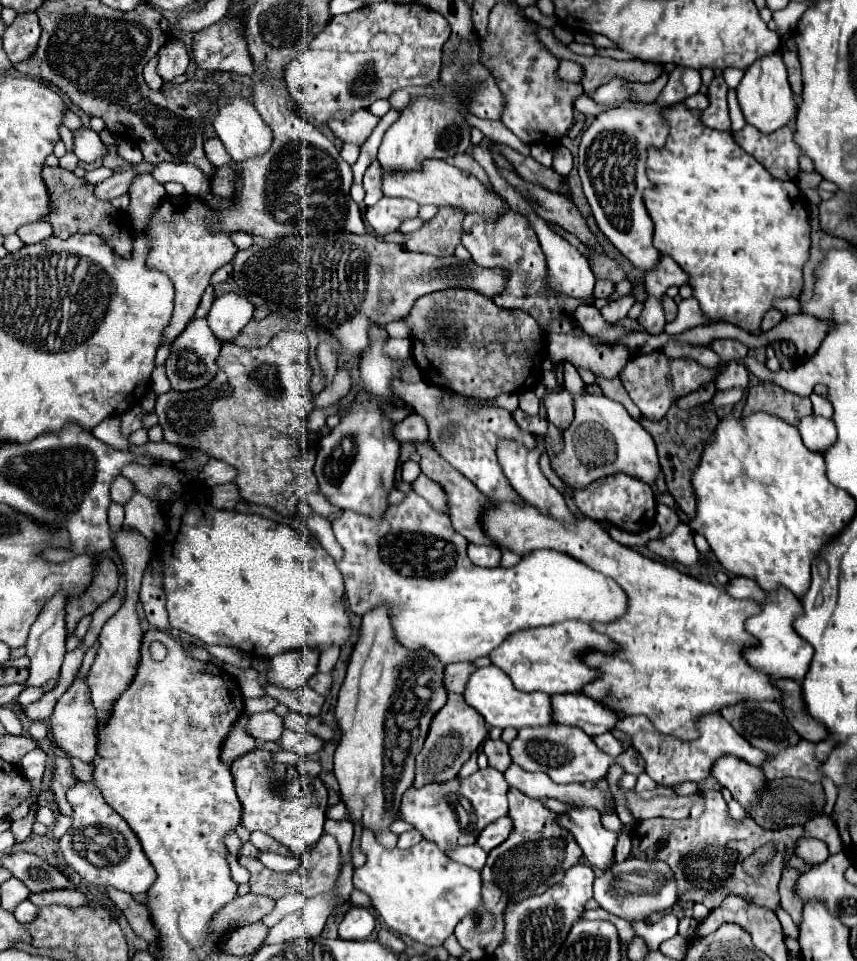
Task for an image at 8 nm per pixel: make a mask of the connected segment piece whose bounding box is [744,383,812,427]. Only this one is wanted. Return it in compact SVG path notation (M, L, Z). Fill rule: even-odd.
M762 383L752 391L748 389L744 409L746 409L746 413L766 411L770 415L784 419L788 425L794 425L794 427L798 427L798 419L812 413L810 399L792 395L792 393L788 393L782 387L776 387L772 383Z

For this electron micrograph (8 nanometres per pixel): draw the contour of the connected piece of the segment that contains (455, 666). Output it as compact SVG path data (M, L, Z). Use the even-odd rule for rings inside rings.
M452 663L446 665L446 673L444 673L444 685L448 685L448 691L452 693L464 693L466 683L470 679L470 675L476 671L478 667L474 663Z

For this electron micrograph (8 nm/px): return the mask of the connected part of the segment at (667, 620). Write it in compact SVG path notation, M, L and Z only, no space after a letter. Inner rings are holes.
M500 503L500 509L496 509L496 513L488 513L488 533L496 537L498 547L522 555L528 555L528 551L536 551L536 547L568 553L590 565L592 569L604 573L606 577L612 577L626 591L630 601L628 613L620 621L608 625L592 625L598 633L604 633L620 643L620 649L610 655L586 655L586 663L602 675L594 683L586 685L582 693L600 701L608 709L620 711L622 717L646 715L648 719L652 719L660 733L680 739L694 739L698 737L696 721L708 713L718 713L722 707L736 705L740 701L782 701L782 691L772 683L772 679L766 673L750 667L744 659L744 649L758 643L758 639L744 629L744 621L760 613L758 603L732 599L724 589L718 589L708 581L694 579L674 567L644 557L638 551L614 541L600 523L586 517L580 517L574 525L564 525L540 515L528 503Z

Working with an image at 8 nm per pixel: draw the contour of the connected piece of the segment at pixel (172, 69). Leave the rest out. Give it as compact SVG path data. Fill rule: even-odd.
M170 39L160 51L158 51L158 67L156 73L160 73L160 77L164 81L172 81L178 75L184 75L188 69L190 57L186 51L186 45L178 39Z

